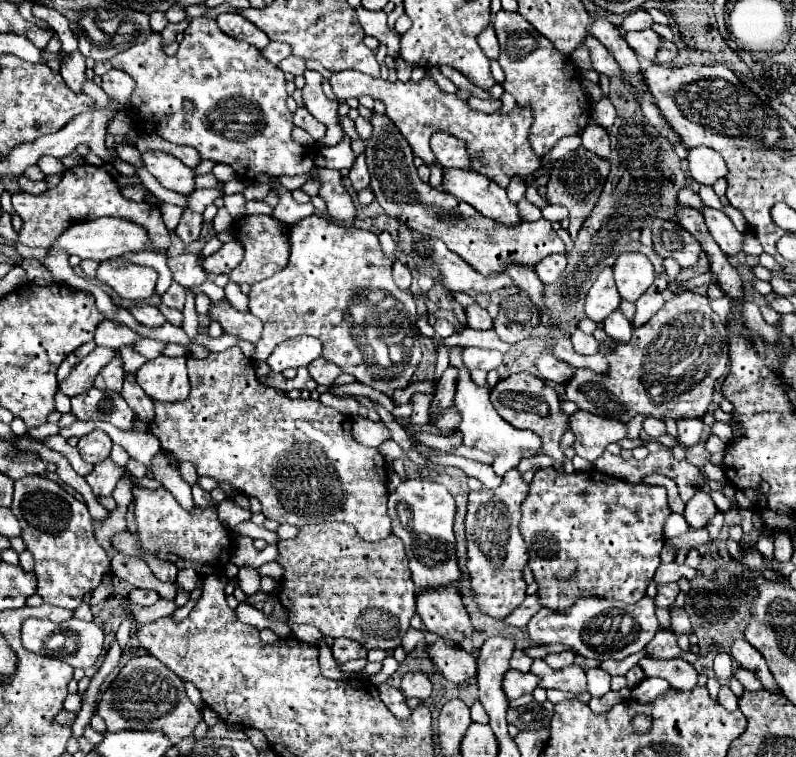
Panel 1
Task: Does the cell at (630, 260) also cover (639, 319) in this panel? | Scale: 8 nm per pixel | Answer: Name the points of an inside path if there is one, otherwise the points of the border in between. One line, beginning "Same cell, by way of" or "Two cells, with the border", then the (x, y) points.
Two cells, with the border (636, 302), (653, 284), (656, 275)

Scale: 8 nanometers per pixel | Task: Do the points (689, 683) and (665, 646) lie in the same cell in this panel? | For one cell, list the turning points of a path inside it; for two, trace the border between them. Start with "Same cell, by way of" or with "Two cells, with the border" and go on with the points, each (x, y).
Two cells, with the border (645, 658), (653, 658), (658, 660), (681, 658), (684, 661), (687, 661), (688, 663), (692, 664)

